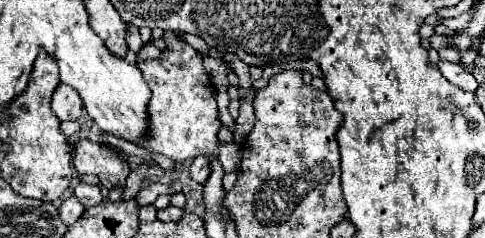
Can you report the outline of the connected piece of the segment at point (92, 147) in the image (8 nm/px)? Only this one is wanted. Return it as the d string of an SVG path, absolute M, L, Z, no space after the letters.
M80 140L76 144L74 166L80 174L96 174L100 184L108 190L114 186L124 186L131 171L126 160L116 150L110 150L108 146L96 144L92 140Z

